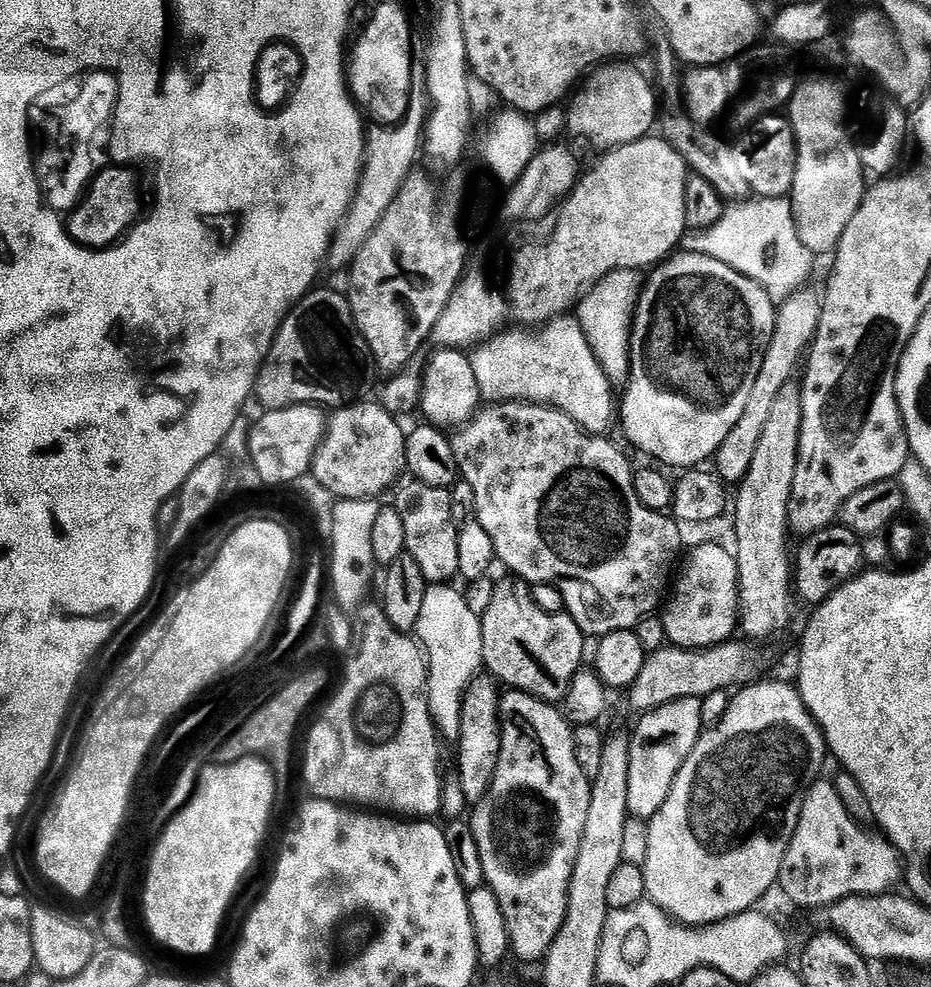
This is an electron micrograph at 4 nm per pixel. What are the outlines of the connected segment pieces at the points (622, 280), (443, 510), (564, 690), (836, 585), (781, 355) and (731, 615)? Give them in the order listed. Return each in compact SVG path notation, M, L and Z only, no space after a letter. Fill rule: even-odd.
M616 268L597 280L584 293L578 305L580 329L606 378L613 389L623 390L630 378L630 358L628 341L632 337L632 318L635 315L636 301L640 297L642 280L631 268Z
M408 482L408 485L402 488L395 493L397 496L394 506L398 514L402 514L402 524L406 526L407 555L412 556L414 562L418 562L418 570L422 570L424 579L429 585L455 581L460 576L458 558L460 530L458 513L452 502L452 492L447 488L426 486L419 482Z
M502 578L496 580L494 598L486 614L480 617L482 630L483 667L495 676L501 685L509 689L537 696L539 700L560 702L565 699L571 688L571 682L577 672L581 671L584 660L584 631L572 621L567 614L557 614L542 610L532 597L532 589L519 578Z
M843 526L825 528L807 537L801 544L804 545L800 553L794 556L794 592L801 601L815 606L825 604L839 588L844 587L861 571L864 564L861 537Z
M809 290L795 292L776 310L776 325L770 338L770 346L766 350L766 358L762 358L762 370L758 370L758 379L750 389L750 398L746 402L746 410L742 418L738 418L738 426L726 434L726 442L722 442L719 452L714 457L714 468L721 480L728 486L739 486L750 470L750 462L754 458L754 450L758 450L758 442L762 439L762 429L770 418L770 410L774 406L774 398L782 391L782 386L793 383L796 367L801 367L802 357L811 349L816 331L820 325L821 297Z
M700 544L693 550L688 565L682 568L674 584L676 597L667 601L668 609L666 604L662 612L668 644L677 648L713 648L716 644L729 643L738 632L741 617L735 555L720 544Z

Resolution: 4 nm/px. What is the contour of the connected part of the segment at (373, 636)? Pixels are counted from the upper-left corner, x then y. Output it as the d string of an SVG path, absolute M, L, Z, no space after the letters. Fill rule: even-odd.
M368 612L368 632L364 632L364 648L360 648L360 660L352 665L352 672L343 669L344 685L336 692L336 697L324 708L320 721L308 732L308 749L304 752L304 780L308 783L311 795L317 800L330 800L341 806L359 806L364 810L379 810L396 818L432 818L442 808L442 775L440 776L441 737L433 724L428 708L428 669L429 662L425 651L409 633L400 632L381 612Z

